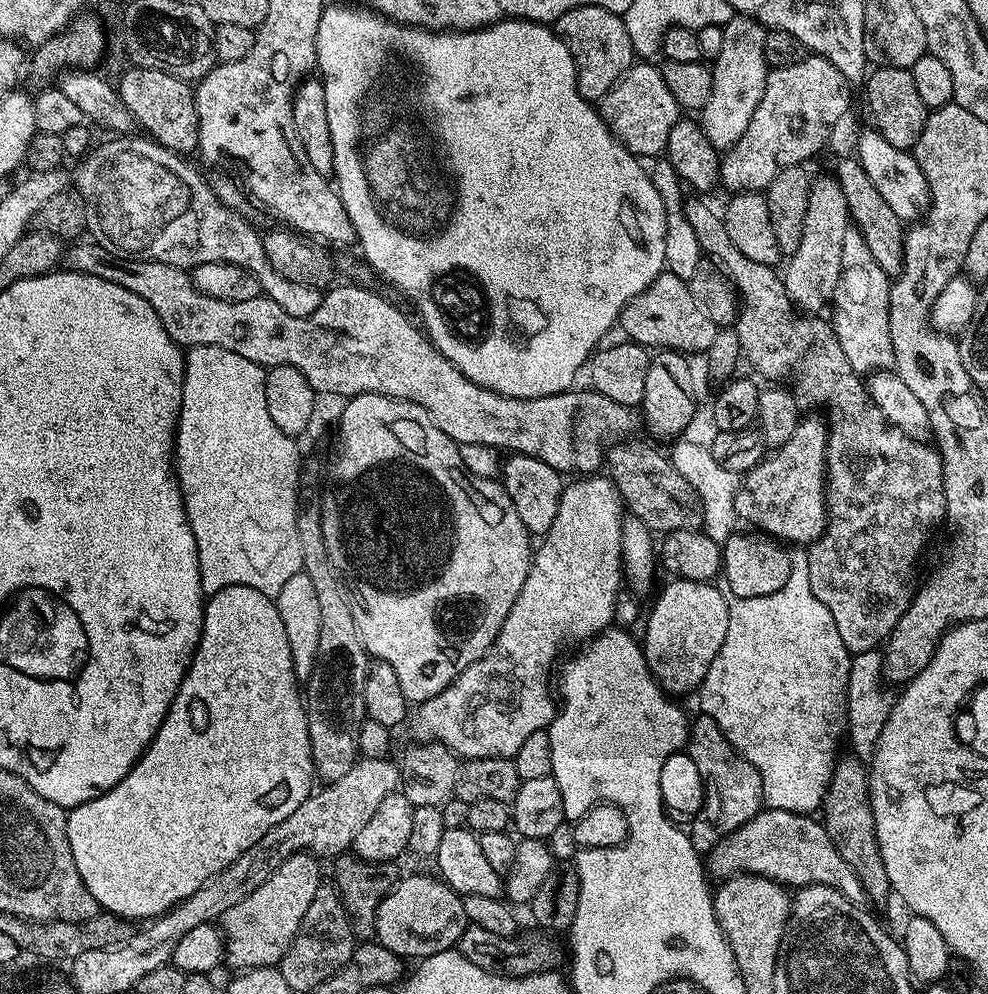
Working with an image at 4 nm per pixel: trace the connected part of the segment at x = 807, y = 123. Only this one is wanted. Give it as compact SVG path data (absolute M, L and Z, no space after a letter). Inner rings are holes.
M815 54L805 55L794 66L785 68L772 68L768 74L768 84L764 88L764 98L760 101L758 110L754 110L754 118L750 118L750 126L746 126L746 134L735 147L720 161L720 178L723 187L731 190L764 190L768 183L779 173L782 165L789 159L792 148L796 151L795 159L800 162L808 162L815 152L824 148L832 127L848 112L848 103L852 100L850 82L824 56Z

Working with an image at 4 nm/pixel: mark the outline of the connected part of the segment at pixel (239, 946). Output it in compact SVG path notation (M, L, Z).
M299 852L286 858L286 862L282 862L280 869L270 874L270 878L266 878L266 882L262 882L262 886L258 886L254 894L246 894L242 902L230 906L230 910L226 910L226 914L220 917L218 927L224 933L224 960L232 970L279 965L294 934L298 934L298 926L302 926L302 914L306 914L310 902L314 902L314 894L318 894L322 883L320 864L321 861L311 852Z

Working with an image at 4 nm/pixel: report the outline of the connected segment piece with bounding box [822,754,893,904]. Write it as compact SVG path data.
M847 755L837 759L828 788L824 791L822 823L830 834L830 842L838 846L838 854L842 854L850 870L858 874L858 882L862 882L865 897L876 904L884 904L888 896L893 895L893 890L890 878L886 878L886 866L882 866L882 854L878 850L872 799L868 797L868 768L859 756Z

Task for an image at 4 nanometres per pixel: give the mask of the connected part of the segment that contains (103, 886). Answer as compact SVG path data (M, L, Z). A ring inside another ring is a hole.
M226 586L207 597L196 653L148 749L140 755L140 760L128 771L126 778L118 782L118 786L68 812L66 834L70 838L70 854L74 854L74 866L78 866L78 874L82 874L86 890L90 890L97 905L105 913L129 922L148 922L168 912L175 904L181 904L190 894L194 894L194 890L198 890L198 886L202 886L202 882L206 882L206 878L218 874L218 870L230 866L242 853L250 850L250 846L254 846L262 834L278 826L282 818L290 818L290 814L294 814L294 810L298 810L298 806L302 806L302 802L306 802L306 798L312 795L312 780L314 769L308 733L308 710L301 685L294 674L294 662L290 658L290 642L286 638L286 626L282 626L282 614L278 614L275 599L254 590L254 586Z

